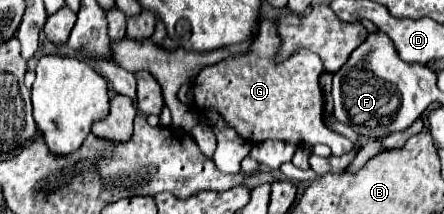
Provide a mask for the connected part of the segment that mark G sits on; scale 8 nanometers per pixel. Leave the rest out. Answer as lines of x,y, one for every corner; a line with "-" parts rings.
264,18
260,22
260,30
256,40
252,40
252,44
248,46
246,52
236,54
236,56
228,56
218,64
206,66
198,72
198,76
194,78
194,108
196,110
214,110
222,116
222,120
232,126
236,130
236,134
240,134
244,140
256,144
256,142
264,142
264,140
282,140
288,144
326,144
332,150
332,156
344,156
356,150
356,144
352,144
348,138
332,132
326,128
324,124
324,96
322,96
322,88
318,84
318,76
322,74
322,60
306,50
300,48
294,54
290,54
286,60
276,60
280,46
282,46
282,38
276,30
276,20
268,20

